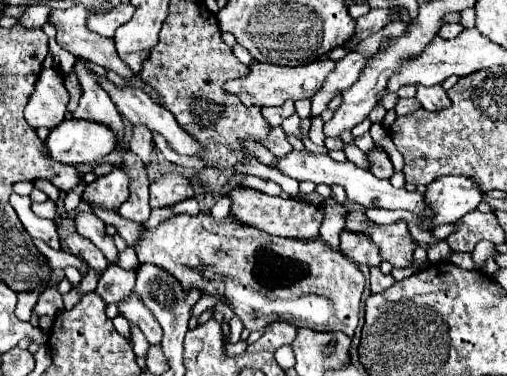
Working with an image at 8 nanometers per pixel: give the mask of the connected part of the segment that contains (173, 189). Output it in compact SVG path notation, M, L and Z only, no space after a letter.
M166 172L149 186L149 205L152 208L172 206L192 196L194 192L192 192L190 180L178 172Z

